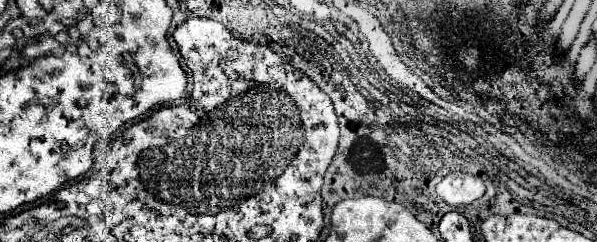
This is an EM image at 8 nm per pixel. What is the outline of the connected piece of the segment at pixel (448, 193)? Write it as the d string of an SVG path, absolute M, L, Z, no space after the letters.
M449 173L437 185L437 195L453 207L471 205L475 199L483 197L483 193L485 193L485 183L469 173Z

